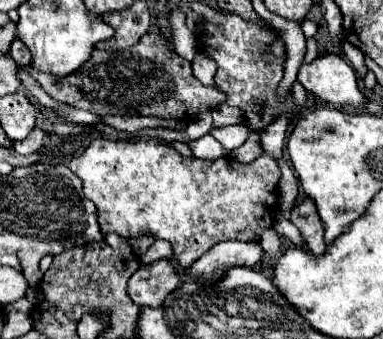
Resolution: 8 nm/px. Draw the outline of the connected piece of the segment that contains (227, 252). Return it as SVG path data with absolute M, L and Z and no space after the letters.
M217 243L187 273L199 281L217 281L229 267L255 267L261 259L259 243Z

